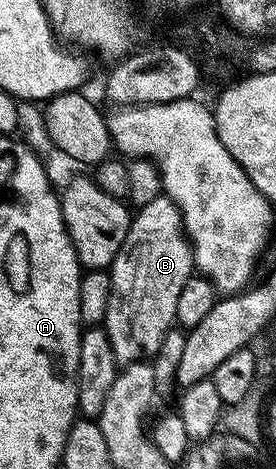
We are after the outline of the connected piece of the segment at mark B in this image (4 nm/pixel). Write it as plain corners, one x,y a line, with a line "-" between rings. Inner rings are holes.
164,193
133,212
128,237
124,237
124,245
120,245
120,253
116,253
108,270
112,293
108,297
108,313
104,326
108,339
112,341
112,353
116,353
116,361
125,365
152,357
160,349
164,333
168,333
175,326
176,304
180,293
196,271
194,249
186,234
186,226
182,223
180,209

